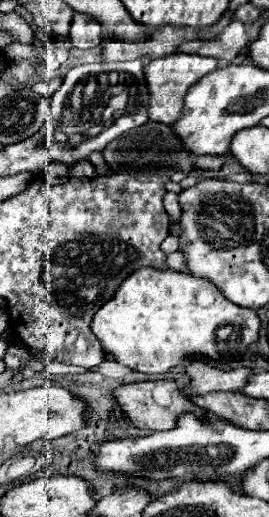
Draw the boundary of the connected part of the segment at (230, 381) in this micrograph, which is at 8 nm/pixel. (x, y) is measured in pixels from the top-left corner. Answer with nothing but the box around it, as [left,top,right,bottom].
[188,361,252,395]

